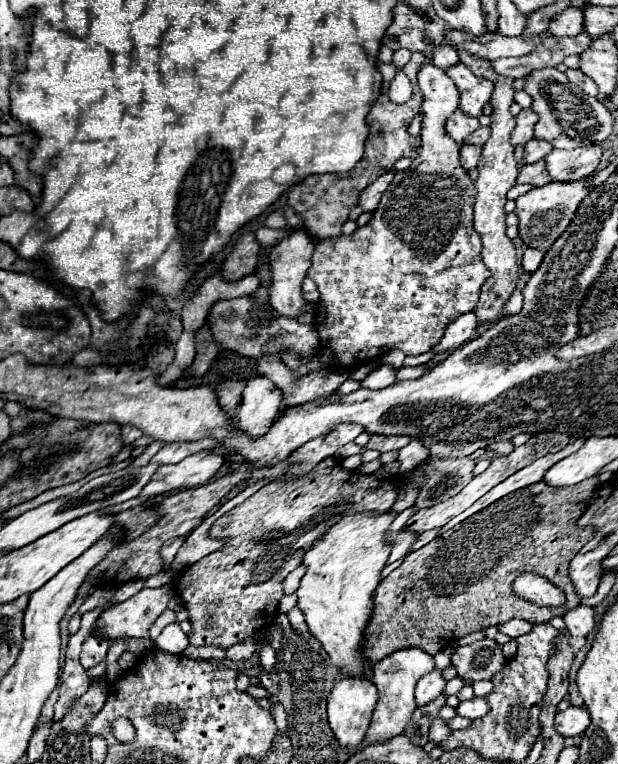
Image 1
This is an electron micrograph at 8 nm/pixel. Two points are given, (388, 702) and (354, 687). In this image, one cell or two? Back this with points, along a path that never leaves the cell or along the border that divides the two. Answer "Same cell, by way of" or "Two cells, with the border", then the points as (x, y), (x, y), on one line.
Two cells, with the border (362, 747), (379, 698), (376, 685), (369, 677)

